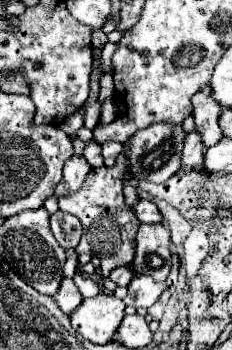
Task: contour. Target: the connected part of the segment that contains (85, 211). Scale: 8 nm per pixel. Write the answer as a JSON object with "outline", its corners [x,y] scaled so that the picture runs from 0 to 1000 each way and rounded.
{"outline":[[[517,437],[491,477],[388,483],[371,517],[328,551],[250,569],[267,603],[310,609],[353,631],[362,660],[328,706],[328,723],[379,723],[388,734],[414,734],[431,746],[431,769],[448,791],[466,791],[483,769],[569,751],[569,683],[586,677],[586,649],[603,643],[578,609],[534,580],[534,557],[526,557],[534,489],[543,489],[543,454]]]}

